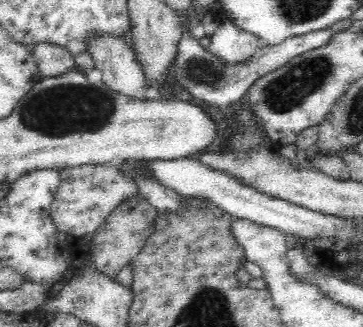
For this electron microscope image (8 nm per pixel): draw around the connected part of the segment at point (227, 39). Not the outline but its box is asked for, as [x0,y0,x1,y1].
[208,20,262,64]

